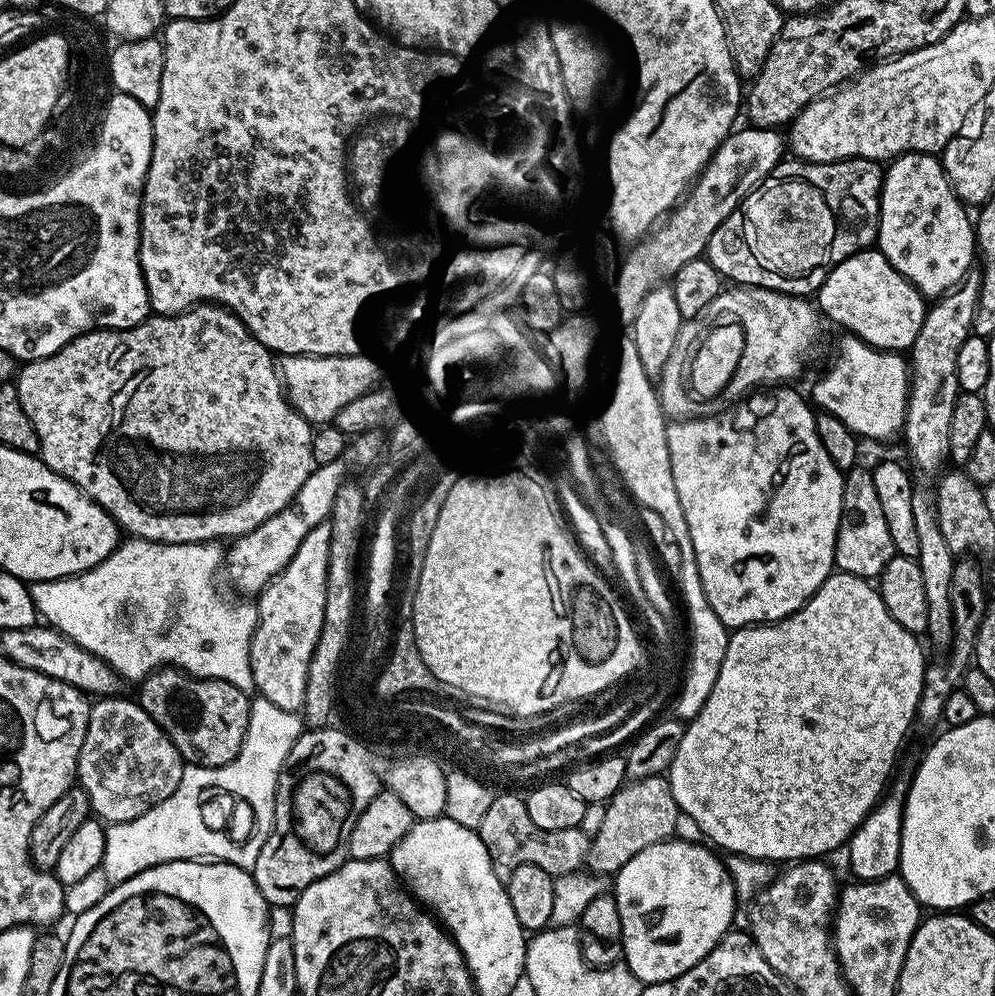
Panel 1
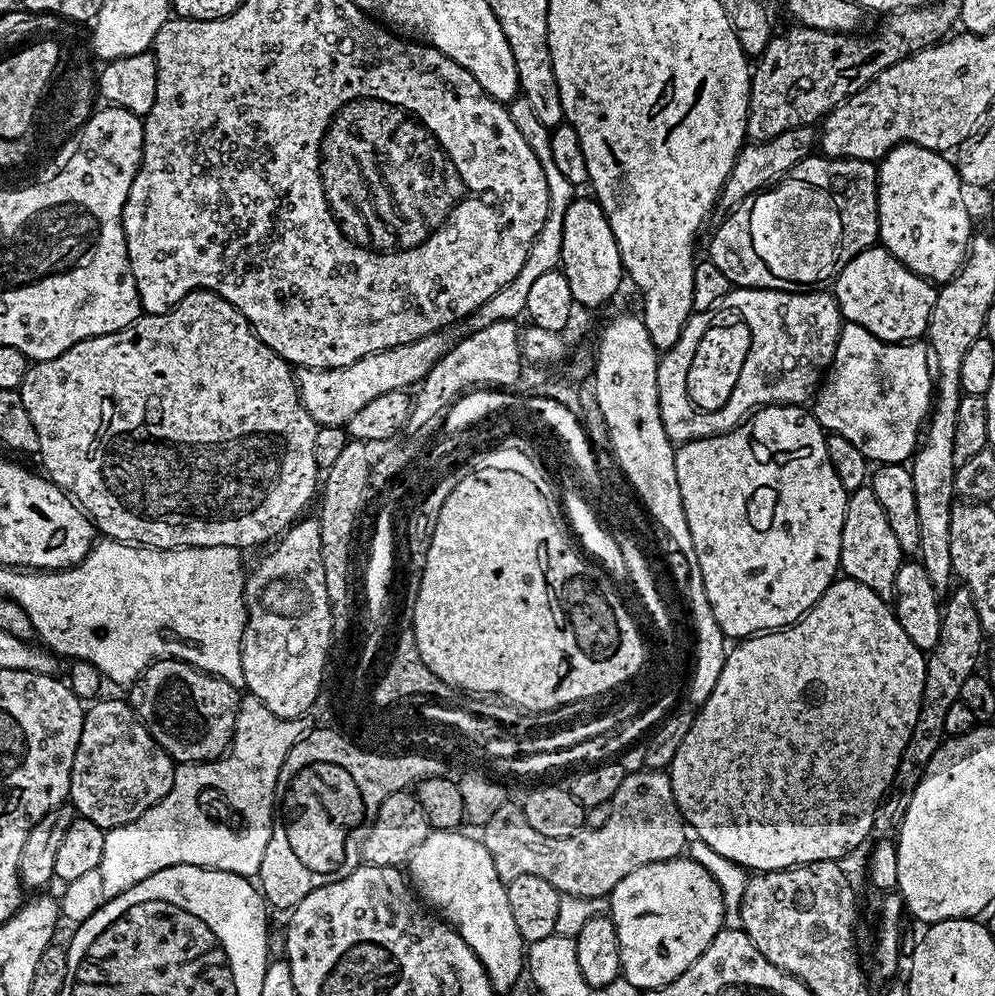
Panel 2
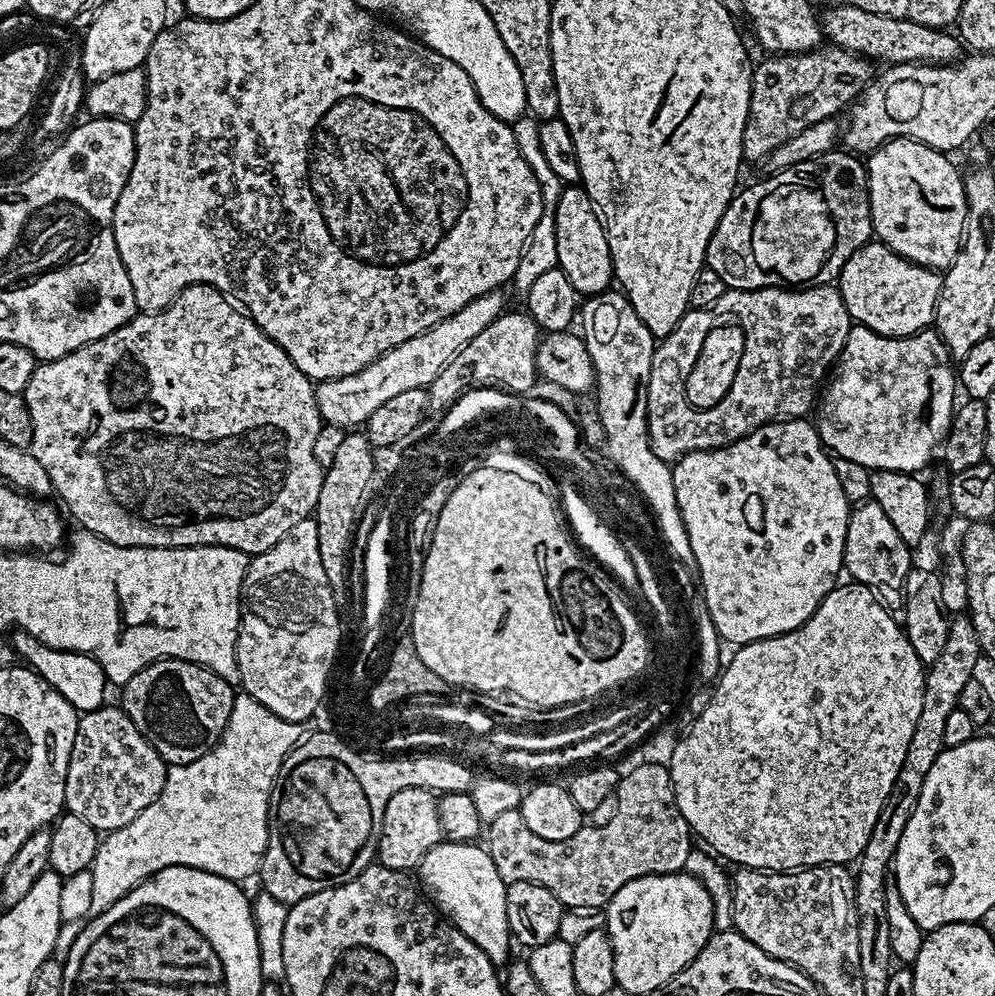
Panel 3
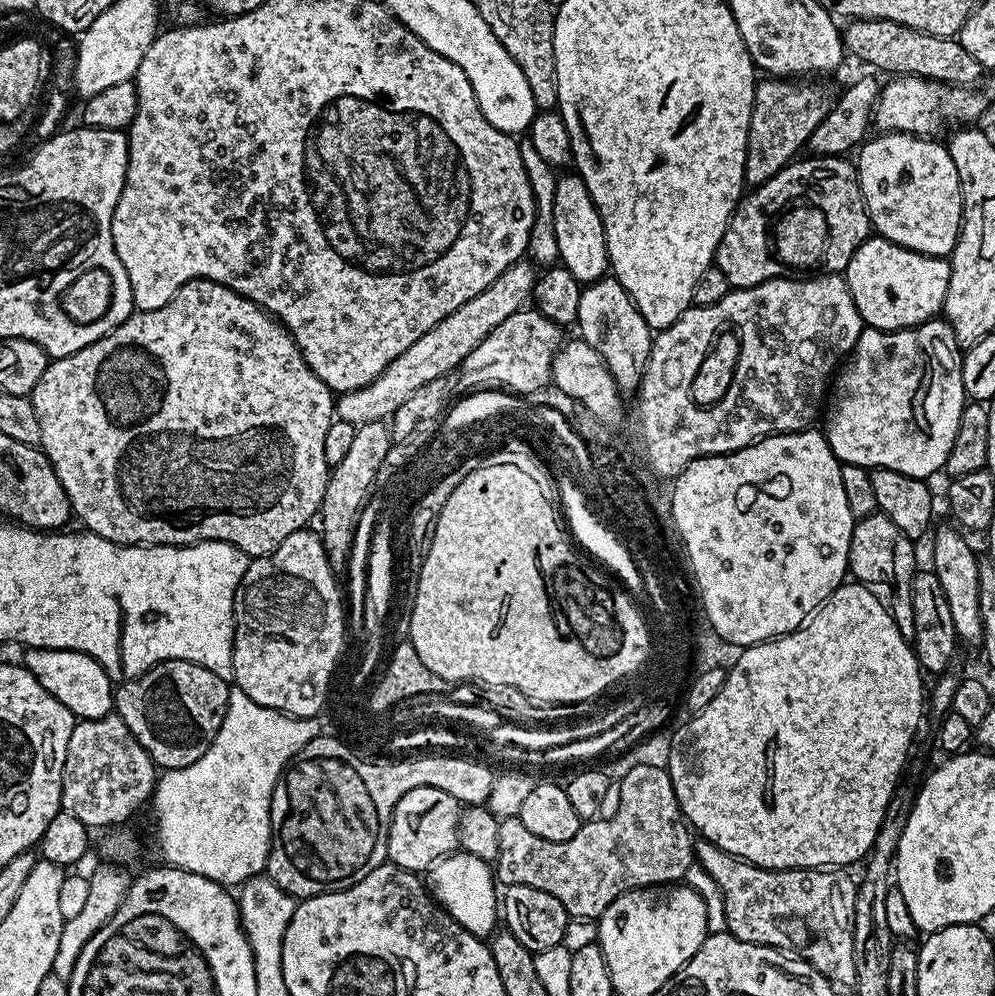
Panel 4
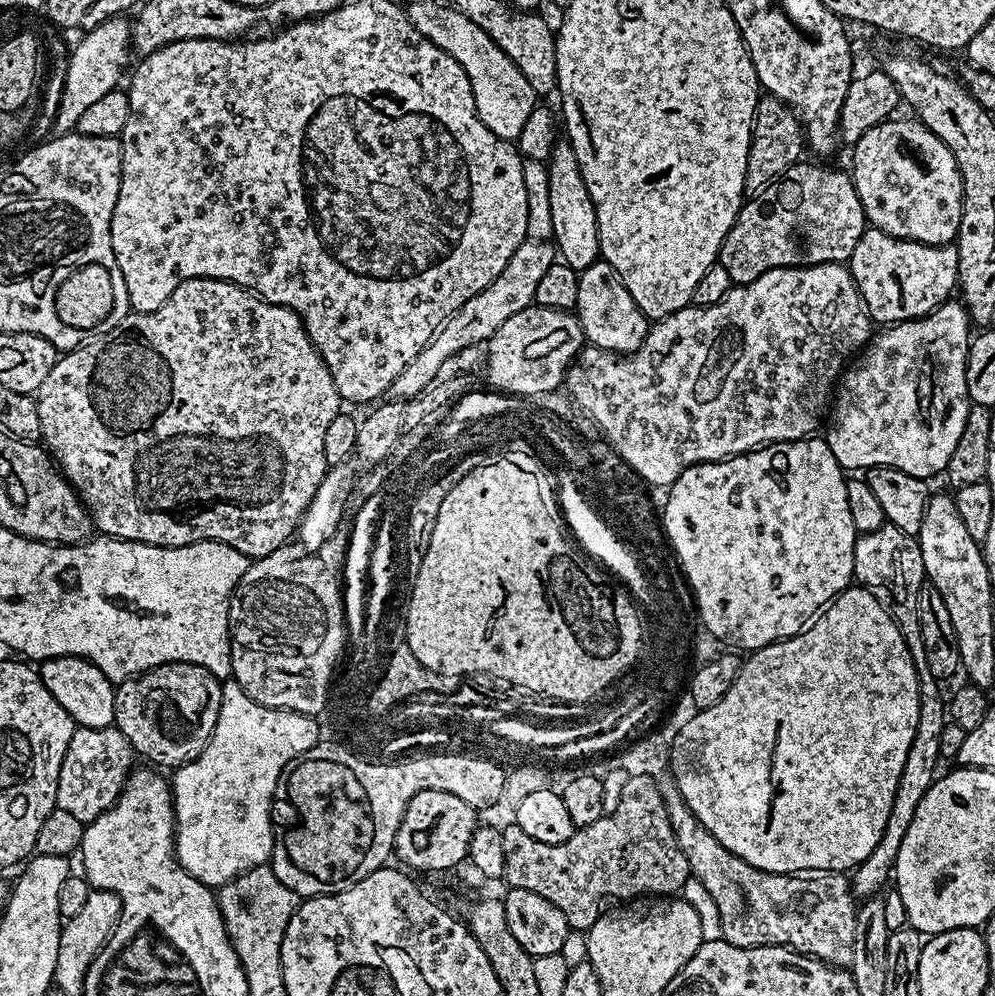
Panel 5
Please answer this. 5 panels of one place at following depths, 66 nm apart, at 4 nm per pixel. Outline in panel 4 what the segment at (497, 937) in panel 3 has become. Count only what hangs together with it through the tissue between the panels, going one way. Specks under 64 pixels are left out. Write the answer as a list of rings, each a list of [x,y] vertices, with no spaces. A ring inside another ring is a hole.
[[[457,850],[436,861],[426,873],[426,884],[436,903],[449,912],[467,932],[481,938],[491,937],[498,928],[497,881],[493,869],[491,872],[488,868],[491,868],[489,861],[472,852]]]

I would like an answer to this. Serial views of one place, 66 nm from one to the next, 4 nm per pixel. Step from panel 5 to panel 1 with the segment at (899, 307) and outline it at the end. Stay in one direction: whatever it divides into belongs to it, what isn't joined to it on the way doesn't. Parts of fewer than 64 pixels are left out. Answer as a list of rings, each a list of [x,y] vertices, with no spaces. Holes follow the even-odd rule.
[[[865,250],[834,266],[818,293],[818,308],[827,319],[829,316],[838,327],[844,328],[840,330],[865,340],[871,348],[903,353],[911,349],[918,330],[922,330],[926,298],[890,266],[881,252]]]

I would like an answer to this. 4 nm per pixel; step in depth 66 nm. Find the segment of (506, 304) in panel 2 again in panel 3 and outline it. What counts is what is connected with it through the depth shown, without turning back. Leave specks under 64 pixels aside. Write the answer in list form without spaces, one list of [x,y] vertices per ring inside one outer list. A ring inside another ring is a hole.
[[[528,114],[521,116],[519,120],[512,124],[512,133],[516,139],[518,150],[522,154],[522,158],[526,158],[530,170],[534,170],[534,174],[540,183],[542,198],[544,199],[544,213],[542,214],[542,218],[538,222],[538,226],[534,226],[532,239],[529,240],[527,248],[524,249],[524,253],[520,255],[520,261],[516,267],[514,285],[516,284],[516,288],[520,291],[520,294],[528,293],[530,286],[534,286],[535,280],[541,274],[546,274],[546,270],[557,267],[556,207],[558,206],[558,198],[562,191],[562,185],[558,174],[554,174],[554,169],[549,166],[544,151],[542,151],[542,141],[538,138],[539,129],[540,124]]]

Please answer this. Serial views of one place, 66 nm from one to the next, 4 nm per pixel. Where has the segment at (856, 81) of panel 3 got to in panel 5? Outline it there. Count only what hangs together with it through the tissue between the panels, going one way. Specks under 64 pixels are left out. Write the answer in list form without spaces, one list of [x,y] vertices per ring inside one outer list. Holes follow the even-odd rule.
[[[761,95],[756,101],[756,116],[752,119],[752,141],[746,166],[744,191],[755,194],[764,191],[774,180],[780,179],[785,170],[793,168],[806,152],[804,125],[799,116],[776,96]]]

